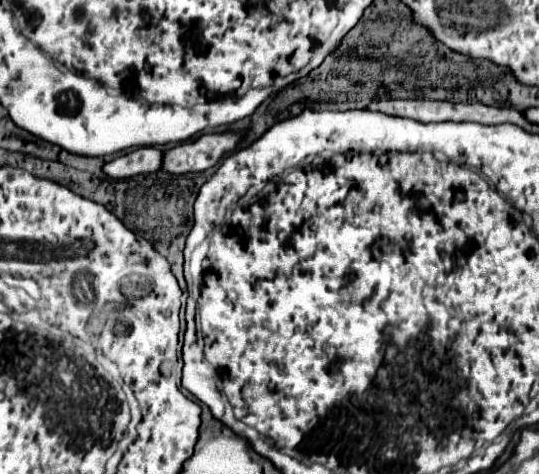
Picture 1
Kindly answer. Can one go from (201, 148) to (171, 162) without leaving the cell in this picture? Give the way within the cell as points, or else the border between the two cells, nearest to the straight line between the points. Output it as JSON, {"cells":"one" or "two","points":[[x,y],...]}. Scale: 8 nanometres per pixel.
{"cells":"one","points":[[179,154]]}

